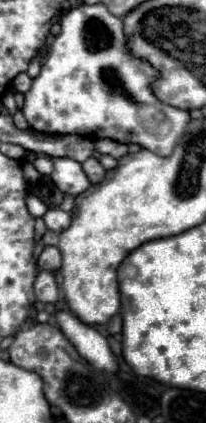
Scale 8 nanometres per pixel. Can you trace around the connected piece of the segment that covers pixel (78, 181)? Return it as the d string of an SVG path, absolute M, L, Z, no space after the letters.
M51 159L51 163L53 163L51 179L57 185L57 189L63 191L65 195L77 197L81 191L85 191L91 185L81 169L81 163L73 159Z

